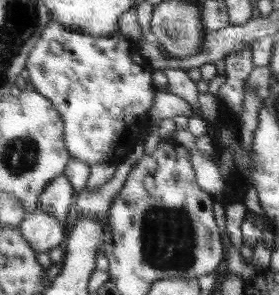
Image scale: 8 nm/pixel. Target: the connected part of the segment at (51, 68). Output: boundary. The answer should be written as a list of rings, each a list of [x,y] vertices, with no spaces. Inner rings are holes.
[[[53,19],[46,24],[40,39],[29,53],[27,83],[48,97],[60,110],[66,129],[66,146],[70,157],[84,163],[108,162],[114,157],[126,158],[138,146],[140,125],[154,101],[152,67],[140,57],[136,45],[121,33],[98,37],[63,26]]]

